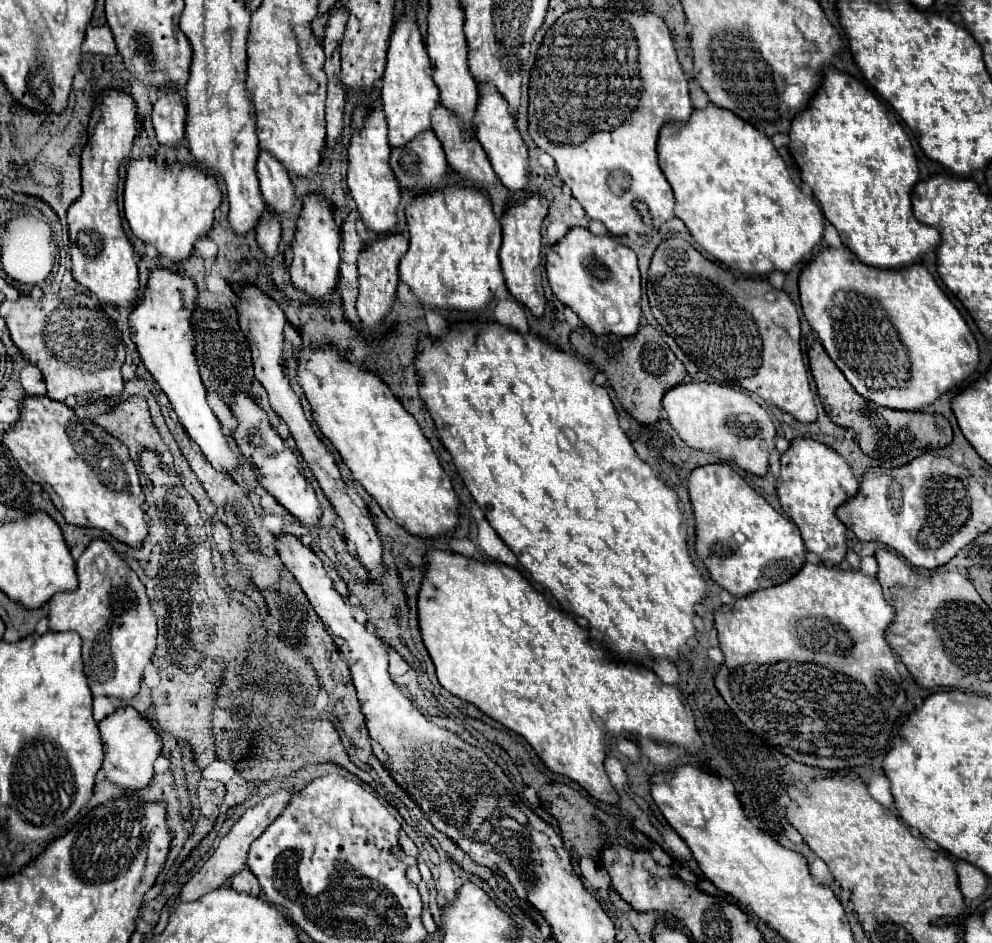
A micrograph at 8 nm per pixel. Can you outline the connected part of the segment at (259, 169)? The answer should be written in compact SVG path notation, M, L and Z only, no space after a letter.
M260 151L256 161L256 175L266 205L278 215L284 215L284 211L290 209L294 203L294 193L290 177L282 163L278 163L278 159L274 159L274 155L270 155L268 151Z

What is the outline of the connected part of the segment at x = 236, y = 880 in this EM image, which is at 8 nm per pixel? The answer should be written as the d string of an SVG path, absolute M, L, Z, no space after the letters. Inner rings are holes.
M244 869L244 871L236 873L232 877L232 887L236 891L244 891L244 893L250 893L250 895L260 895L258 879L256 879L256 875L250 869Z

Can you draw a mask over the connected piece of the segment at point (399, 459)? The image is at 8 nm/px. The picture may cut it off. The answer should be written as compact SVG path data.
M326 345L320 349L300 347L296 349L298 375L296 381L302 387L310 407L312 417L324 437L332 441L338 449L344 465L352 471L354 479L362 483L362 487L376 499L382 511L402 525L412 535L420 537L436 537L440 531L450 531L458 523L458 497L452 489L452 483L444 469L438 463L432 445L420 431L416 419L402 407L402 403L392 395L388 385L370 371L364 371L352 363L348 363L334 347Z

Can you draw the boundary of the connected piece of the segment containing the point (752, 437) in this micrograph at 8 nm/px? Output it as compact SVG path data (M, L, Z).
M688 379L664 393L662 407L668 413L668 423L692 449L714 453L722 461L728 459L754 475L768 471L768 455L774 449L776 427L768 413L746 391Z

